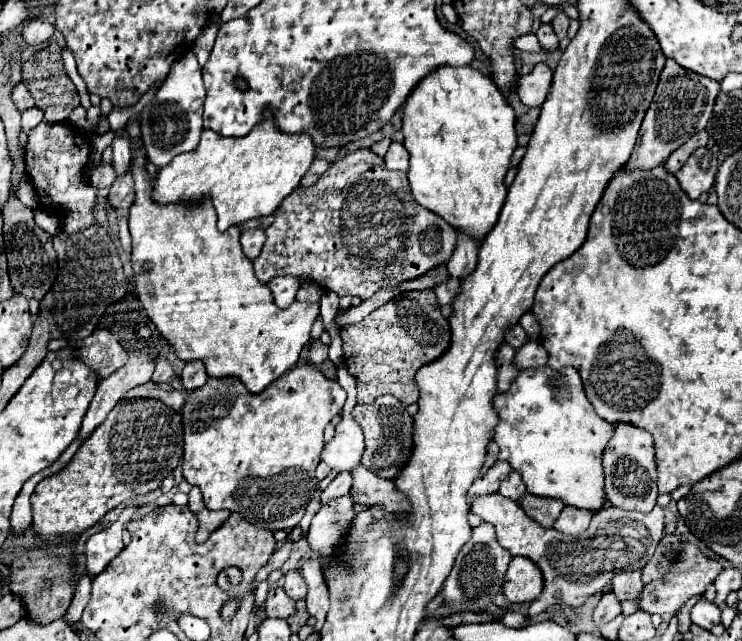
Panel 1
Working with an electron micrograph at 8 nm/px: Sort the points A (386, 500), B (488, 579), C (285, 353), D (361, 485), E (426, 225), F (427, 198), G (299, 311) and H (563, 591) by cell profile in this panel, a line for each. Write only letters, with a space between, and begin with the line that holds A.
A D
B
C G
E
F
H

